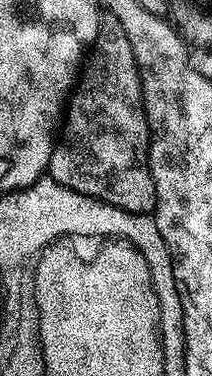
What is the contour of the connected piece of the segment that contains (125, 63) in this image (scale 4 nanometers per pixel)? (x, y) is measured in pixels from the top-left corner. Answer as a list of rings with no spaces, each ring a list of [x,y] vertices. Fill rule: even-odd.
[[[107,23],[94,39],[88,55],[80,69],[80,75],[72,89],[72,95],[68,100],[68,107],[64,112],[64,119],[60,124],[60,142],[55,143],[52,154],[50,155],[50,167],[48,169],[49,179],[60,182],[60,186],[68,186],[68,190],[76,190],[85,196],[91,196],[97,200],[108,202],[117,208],[123,208],[129,212],[141,212],[143,214],[153,213],[156,206],[156,194],[154,193],[154,183],[150,173],[150,127],[146,121],[146,108],[142,105],[142,79],[138,73],[138,63],[132,54],[132,46],[124,34],[124,30],[118,24]]]

